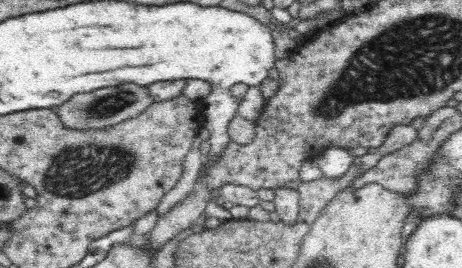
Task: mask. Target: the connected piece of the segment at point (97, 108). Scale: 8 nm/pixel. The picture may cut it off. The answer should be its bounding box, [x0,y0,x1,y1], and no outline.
[56,82,153,130]

